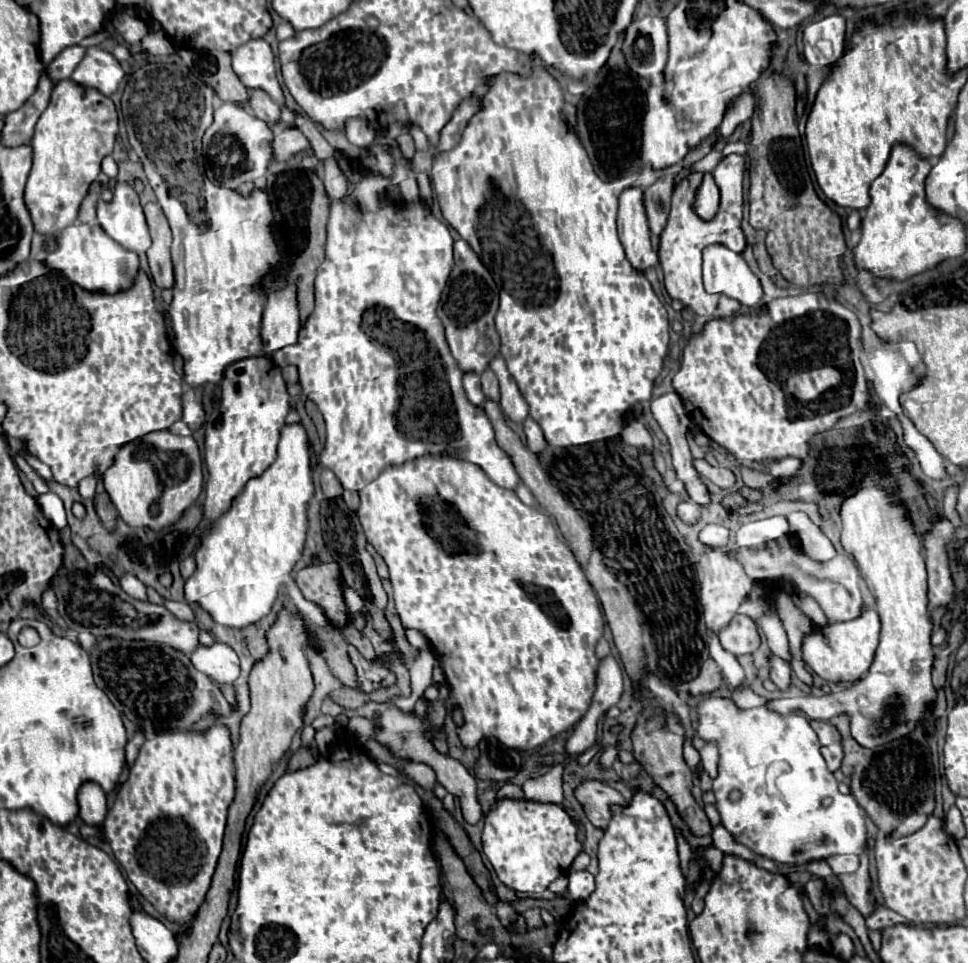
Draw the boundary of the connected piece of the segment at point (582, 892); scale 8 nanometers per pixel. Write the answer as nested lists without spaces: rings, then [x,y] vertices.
[[[574,871],[568,875],[568,893],[572,899],[586,899],[594,891],[594,875],[588,871]]]

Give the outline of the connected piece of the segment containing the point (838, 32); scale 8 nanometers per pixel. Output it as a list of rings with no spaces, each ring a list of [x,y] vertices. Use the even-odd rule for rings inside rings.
[[[836,13],[818,19],[814,23],[808,23],[804,27],[804,47],[806,47],[804,55],[818,65],[832,65],[844,55],[844,39],[846,39],[846,19]],[[818,41],[830,41],[832,55],[824,57],[816,47]]]

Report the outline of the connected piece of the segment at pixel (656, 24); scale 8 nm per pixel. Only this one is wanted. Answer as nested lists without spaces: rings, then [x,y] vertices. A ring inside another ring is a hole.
[[[658,15],[634,19],[626,29],[624,57],[636,75],[644,77],[652,85],[660,85],[668,59],[666,21]]]

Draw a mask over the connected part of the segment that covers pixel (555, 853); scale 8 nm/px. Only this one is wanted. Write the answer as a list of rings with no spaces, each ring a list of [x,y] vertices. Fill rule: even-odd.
[[[502,799],[484,819],[482,843],[484,843],[484,855],[492,863],[498,879],[506,887],[520,893],[544,893],[552,881],[570,871],[576,855],[584,851],[578,839],[578,825],[572,821],[572,817],[566,813],[564,807],[554,803],[536,803],[530,799]]]

